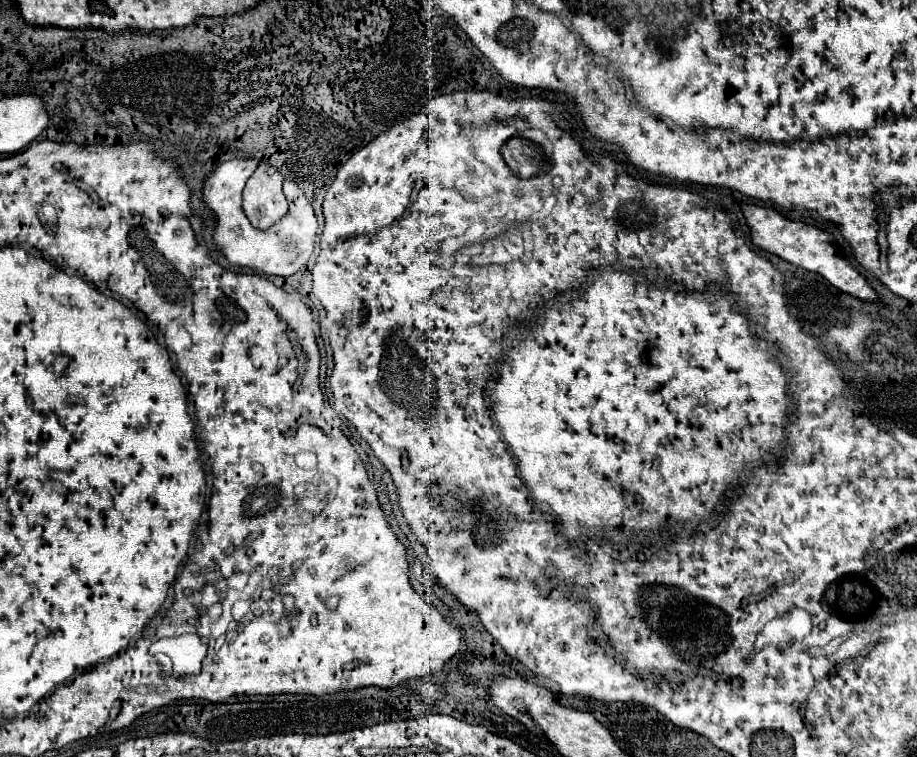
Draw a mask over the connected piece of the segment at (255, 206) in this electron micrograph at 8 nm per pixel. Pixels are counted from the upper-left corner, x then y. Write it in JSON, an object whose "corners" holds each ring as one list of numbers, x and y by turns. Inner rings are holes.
{"corners":[[260,163,248,179,242,193,242,209,256,229,268,229,288,211,282,181,284,177,268,163]]}

